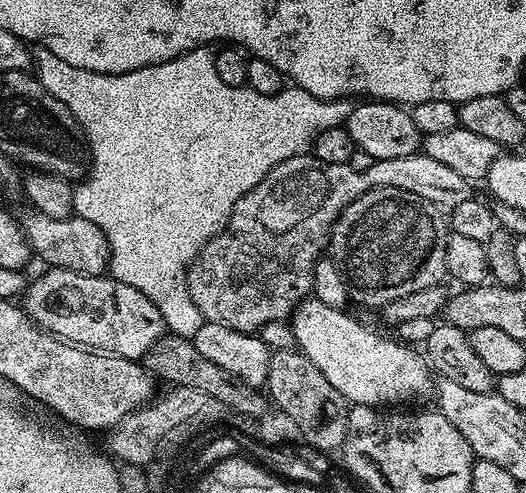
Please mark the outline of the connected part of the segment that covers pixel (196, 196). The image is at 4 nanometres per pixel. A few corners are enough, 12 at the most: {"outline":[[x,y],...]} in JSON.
{"outline":[[195,48],[126,74],[35,49],[80,123],[73,213],[171,335],[189,264],[352,98],[218,78]]}

